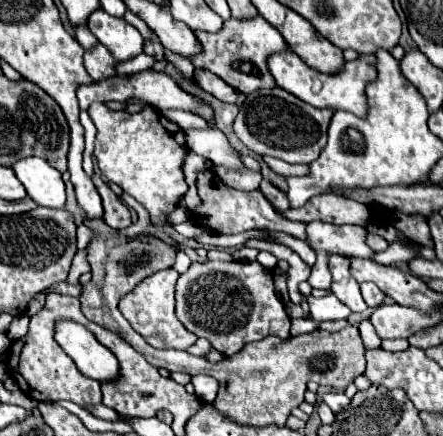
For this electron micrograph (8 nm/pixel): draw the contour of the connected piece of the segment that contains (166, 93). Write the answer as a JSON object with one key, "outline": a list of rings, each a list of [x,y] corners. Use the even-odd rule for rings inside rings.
{"outline":[[[145,69],[145,71],[139,71],[139,73],[131,73],[131,75],[115,75],[115,77],[107,77],[107,79],[99,79],[99,81],[93,81],[89,85],[79,85],[77,87],[77,99],[79,99],[79,107],[81,109],[87,109],[93,101],[129,101],[129,99],[139,99],[151,107],[155,107],[157,111],[165,111],[165,109],[181,109],[181,111],[187,111],[187,113],[193,113],[193,115],[199,115],[203,119],[213,119],[215,111],[209,103],[205,103],[203,99],[183,91],[179,85],[177,85],[177,79],[163,73],[163,71],[153,71],[153,69]]]}

